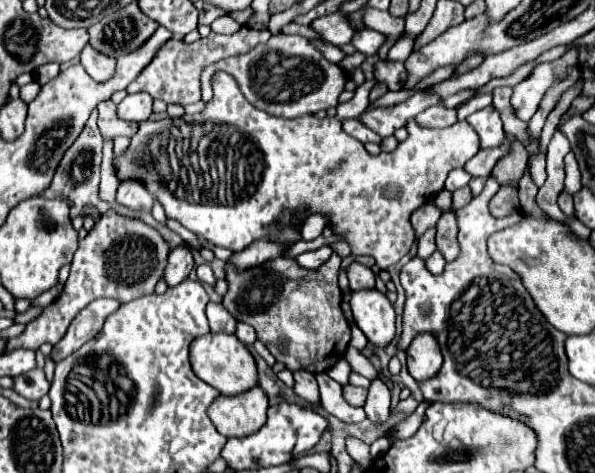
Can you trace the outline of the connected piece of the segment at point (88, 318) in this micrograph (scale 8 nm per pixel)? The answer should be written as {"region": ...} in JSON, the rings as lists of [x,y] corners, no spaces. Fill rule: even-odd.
{"region":[[[99,298],[95,302],[91,302],[89,306],[85,306],[77,316],[75,320],[71,322],[65,338],[53,348],[51,352],[51,358],[55,362],[59,362],[63,356],[75,352],[79,346],[83,346],[87,340],[95,338],[101,328],[103,328],[103,322],[109,314],[113,314],[117,308],[121,306],[119,300],[113,300],[113,298]]]}

